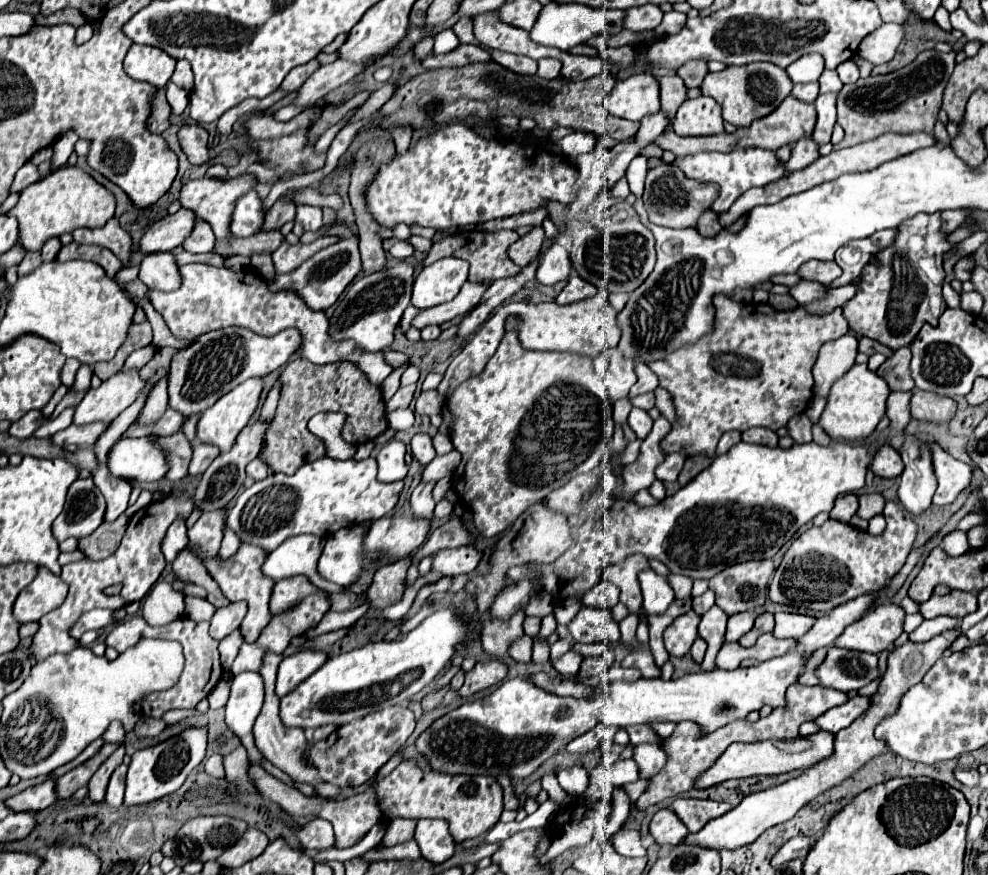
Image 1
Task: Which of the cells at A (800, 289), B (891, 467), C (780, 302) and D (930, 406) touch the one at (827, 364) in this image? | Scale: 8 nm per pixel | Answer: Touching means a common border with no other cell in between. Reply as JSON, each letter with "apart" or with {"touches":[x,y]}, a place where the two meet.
{"A":"apart","B":"apart","C":"apart","D":"apart"}

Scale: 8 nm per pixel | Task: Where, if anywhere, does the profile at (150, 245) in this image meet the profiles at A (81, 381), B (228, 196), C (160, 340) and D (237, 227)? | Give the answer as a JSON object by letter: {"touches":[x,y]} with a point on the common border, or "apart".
{"A":"apart","B":{"touches":[190,211]},"C":"apart","D":"apart"}

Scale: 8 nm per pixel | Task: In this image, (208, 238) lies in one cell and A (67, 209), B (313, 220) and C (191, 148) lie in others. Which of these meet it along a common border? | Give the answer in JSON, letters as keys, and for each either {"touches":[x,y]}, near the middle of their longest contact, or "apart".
{"A":"apart","B":"apart","C":"apart"}

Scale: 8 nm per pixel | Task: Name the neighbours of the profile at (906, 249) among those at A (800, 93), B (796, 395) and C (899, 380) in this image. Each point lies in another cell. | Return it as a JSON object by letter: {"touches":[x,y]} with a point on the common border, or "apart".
{"A":"apart","B":{"touches":[845,318]},"C":{"touches":[901,347]}}

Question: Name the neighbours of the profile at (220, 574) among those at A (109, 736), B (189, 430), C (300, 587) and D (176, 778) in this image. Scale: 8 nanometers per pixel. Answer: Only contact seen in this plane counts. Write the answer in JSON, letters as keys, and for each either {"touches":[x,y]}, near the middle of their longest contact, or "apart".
{"A":"apart","B":"apart","C":{"touches":[269,600]},"D":"apart"}

